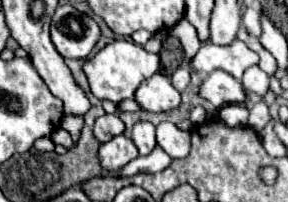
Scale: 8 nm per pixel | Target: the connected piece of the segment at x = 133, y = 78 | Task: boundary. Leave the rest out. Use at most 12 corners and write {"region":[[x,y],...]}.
{"region":[[115,39],[83,63],[91,93],[119,103],[159,55]]}

